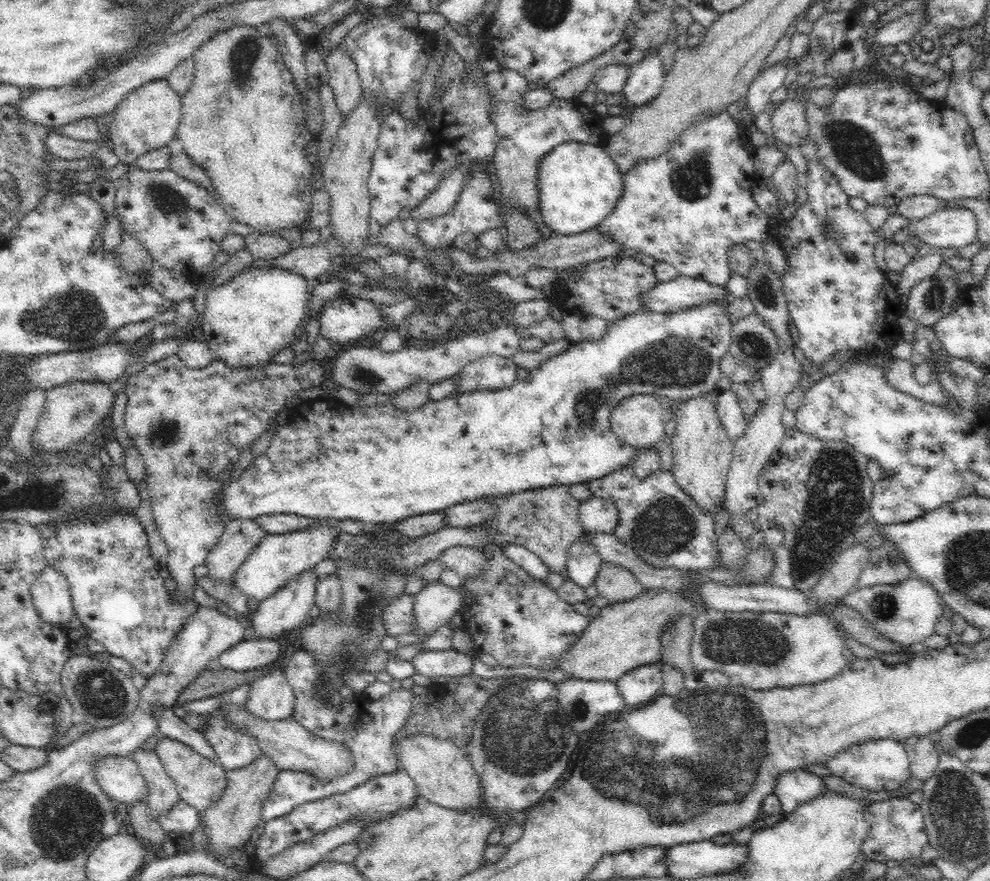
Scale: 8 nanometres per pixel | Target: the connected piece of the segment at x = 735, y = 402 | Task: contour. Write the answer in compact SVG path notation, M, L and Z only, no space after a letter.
M723 390L717 396L716 414L726 429L727 437L734 442L744 434L746 424L752 420L752 416L744 416L740 401L736 393L730 390Z

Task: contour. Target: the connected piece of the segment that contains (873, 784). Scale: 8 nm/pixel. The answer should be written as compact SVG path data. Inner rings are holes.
M875 739L854 744L847 750L823 761L821 766L826 767L830 775L842 778L844 782L868 791L898 789L911 778L905 747L894 739Z

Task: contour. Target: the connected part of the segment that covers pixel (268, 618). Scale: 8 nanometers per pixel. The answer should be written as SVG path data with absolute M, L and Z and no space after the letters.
M311 570L300 572L292 580L287 581L278 592L259 602L253 614L246 614L252 621L252 628L247 631L247 637L284 640L290 630L297 630L310 617L310 610L315 604L316 585L319 577Z

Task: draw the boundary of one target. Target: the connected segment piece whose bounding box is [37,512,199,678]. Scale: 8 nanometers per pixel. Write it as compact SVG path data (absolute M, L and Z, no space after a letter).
M114 512L108 516L84 514L78 522L63 525L42 525L37 528L42 537L45 559L50 566L64 573L68 579L75 614L88 628L86 637L104 645L112 656L126 660L135 675L148 678L160 668L175 634L199 609L195 599L174 603L168 595L168 581L159 575L159 567L148 545L148 535L137 516Z

